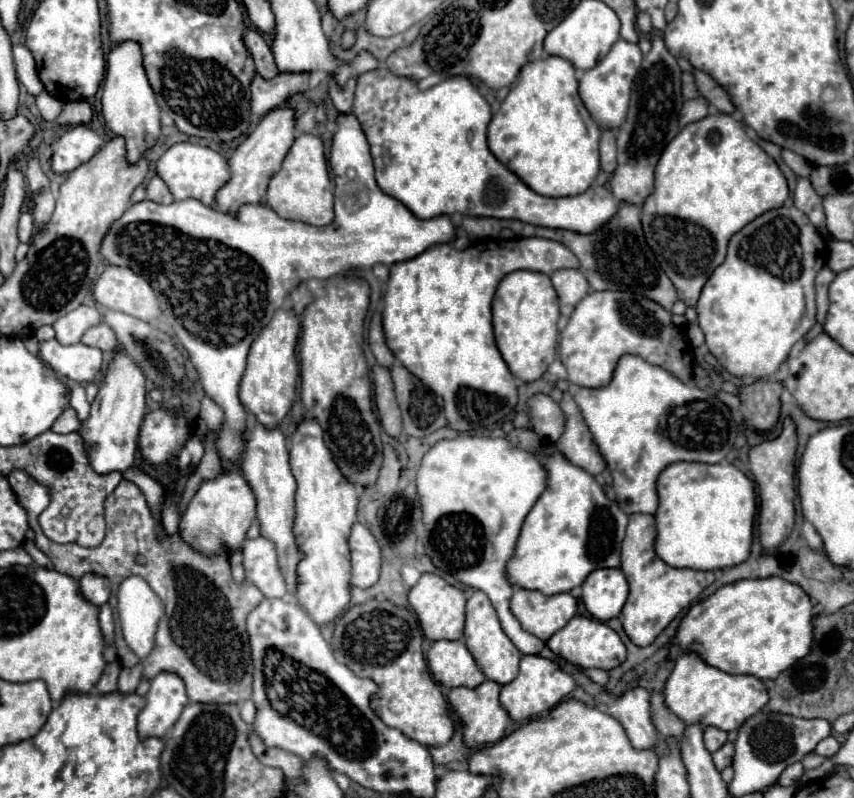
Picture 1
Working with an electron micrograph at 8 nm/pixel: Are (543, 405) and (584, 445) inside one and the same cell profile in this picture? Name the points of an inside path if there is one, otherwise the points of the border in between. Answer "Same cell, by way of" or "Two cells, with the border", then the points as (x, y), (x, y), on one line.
Two cells, with the border (547, 445), (557, 443), (566, 429), (567, 418), (560, 404)

